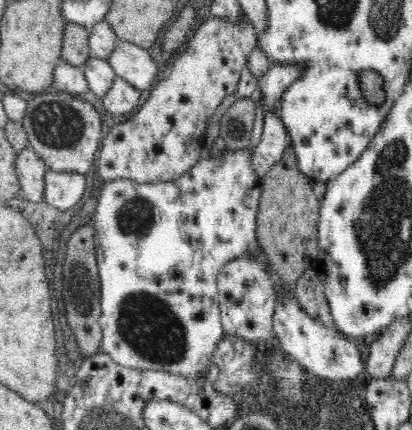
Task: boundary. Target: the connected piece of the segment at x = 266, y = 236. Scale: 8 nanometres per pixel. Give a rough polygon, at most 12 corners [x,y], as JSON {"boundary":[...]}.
{"boundary":[[293,146],[261,178],[257,240],[301,308],[333,324],[318,196]]}

